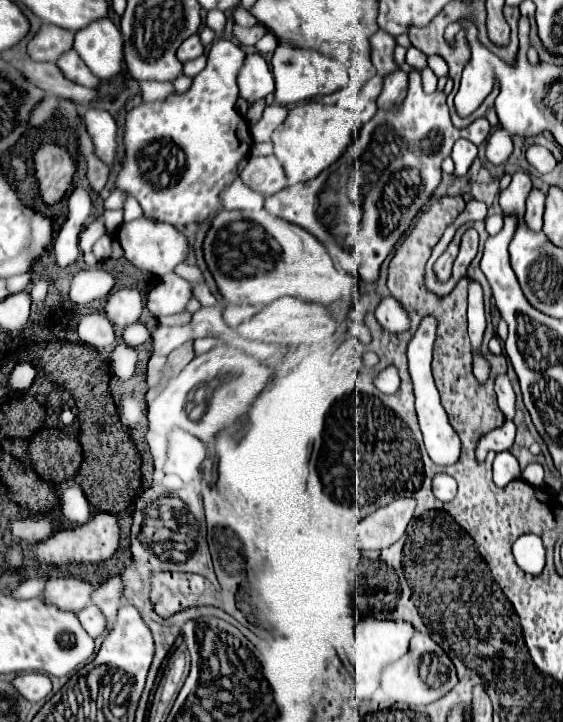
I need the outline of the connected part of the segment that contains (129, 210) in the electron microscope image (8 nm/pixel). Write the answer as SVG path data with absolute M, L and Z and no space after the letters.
M126 194L126 202L124 202L124 222L128 220L136 220L142 216L140 204L136 202L136 198L132 194Z

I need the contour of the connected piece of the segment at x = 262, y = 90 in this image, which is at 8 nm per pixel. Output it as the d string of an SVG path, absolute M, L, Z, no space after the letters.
M258 52L246 54L244 64L238 70L238 88L240 96L246 98L250 104L260 98L266 98L274 90L274 78L270 66Z

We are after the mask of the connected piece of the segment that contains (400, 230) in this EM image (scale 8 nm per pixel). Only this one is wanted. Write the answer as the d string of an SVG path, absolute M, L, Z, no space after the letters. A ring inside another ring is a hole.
M410 70L408 94L402 106L390 110L378 108L372 120L360 128L362 130L356 130L354 142L342 158L320 172L314 180L286 186L278 194L268 196L266 210L288 222L304 226L322 244L348 240L352 250L360 256L360 280L376 282L382 262L404 236L422 204L440 184L440 164L450 154L452 144L458 138L480 140L482 144L490 134L490 124L486 118L478 118L470 126L458 130L450 120L446 96L442 92L424 94L420 72ZM344 180L354 180L356 190L362 196L360 224L354 224L354 220L344 214Z

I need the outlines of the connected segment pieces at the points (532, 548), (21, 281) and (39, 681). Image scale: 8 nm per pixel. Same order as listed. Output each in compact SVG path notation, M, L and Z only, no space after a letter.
M524 534L512 545L516 564L532 576L538 576L546 564L546 550L542 539L535 534Z
M20 274L20 276L8 278L8 290L10 290L10 294L26 290L28 284L30 284L30 274Z
M20 674L12 680L12 686L18 690L18 694L22 698L26 698L28 702L38 702L42 698L46 698L52 692L52 682L46 674Z

